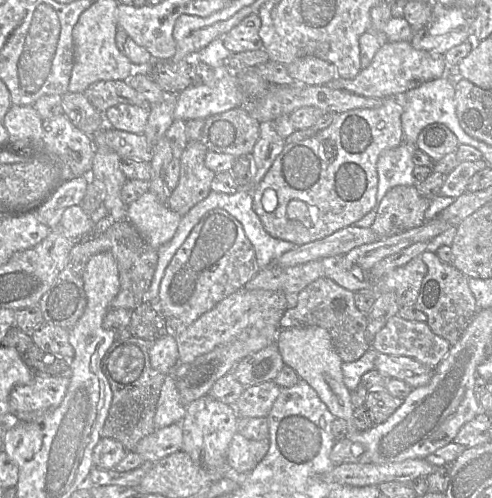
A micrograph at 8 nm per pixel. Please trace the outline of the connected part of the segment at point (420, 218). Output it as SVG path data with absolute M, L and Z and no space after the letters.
M417 184L394 186L380 202L370 228L379 238L388 238L417 228L426 222L425 212L430 202L419 193Z

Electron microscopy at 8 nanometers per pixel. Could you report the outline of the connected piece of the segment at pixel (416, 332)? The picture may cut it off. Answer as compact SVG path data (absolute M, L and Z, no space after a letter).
M391 317L372 342L380 354L406 356L435 369L448 354L451 345L434 334L423 322Z

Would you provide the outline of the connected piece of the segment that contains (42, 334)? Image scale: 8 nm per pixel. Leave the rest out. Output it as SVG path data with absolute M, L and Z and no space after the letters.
M44 322L32 334L33 342L43 351L59 354L65 358L74 357L74 349L69 343L69 330Z

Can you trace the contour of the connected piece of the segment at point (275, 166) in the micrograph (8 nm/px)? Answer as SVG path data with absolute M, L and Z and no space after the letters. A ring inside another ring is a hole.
M386 98L383 104L378 108L362 108L344 112L342 114L339 114L329 127L317 132L317 134L315 134L314 136L295 143L287 143L283 151L275 159L274 163L272 164L271 168L268 170L262 181L251 191L253 197L253 210L259 217L265 231L274 238L291 242L296 246L302 246L307 243L311 243L313 241L330 236L336 231L345 227L353 226L356 221L360 220L367 213L369 213L376 204L378 190L377 162L379 156L382 152L394 149L404 142L404 132L401 121L403 112L404 107L402 104L402 98ZM292 200L301 200L307 204L312 222L311 227L306 228L302 226L299 222L292 221L288 218L287 206Z

